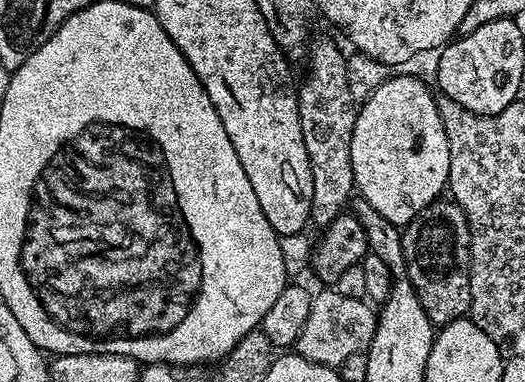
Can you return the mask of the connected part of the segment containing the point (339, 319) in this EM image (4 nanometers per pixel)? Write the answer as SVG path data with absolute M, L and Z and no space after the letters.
M335 290L324 291L328 292L317 291L313 295L310 318L306 318L306 326L302 326L302 334L294 348L299 355L316 364L339 366L350 354L368 351L376 333L378 316L367 299L359 300Z

